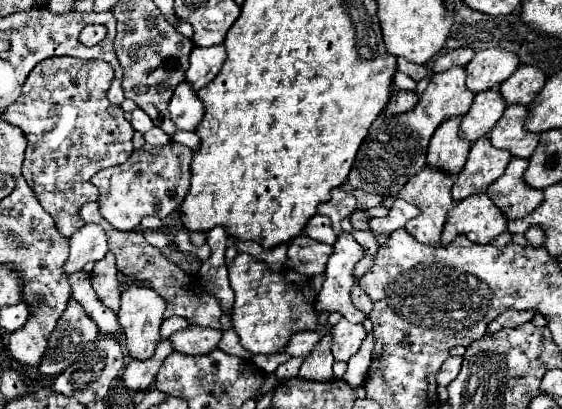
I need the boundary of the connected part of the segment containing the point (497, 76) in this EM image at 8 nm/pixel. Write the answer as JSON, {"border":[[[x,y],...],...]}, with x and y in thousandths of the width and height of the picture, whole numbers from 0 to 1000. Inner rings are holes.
{"border":[[[854,122],[829,161],[829,215],[840,230],[890,210],[922,166],[922,142],[904,122]]]}

